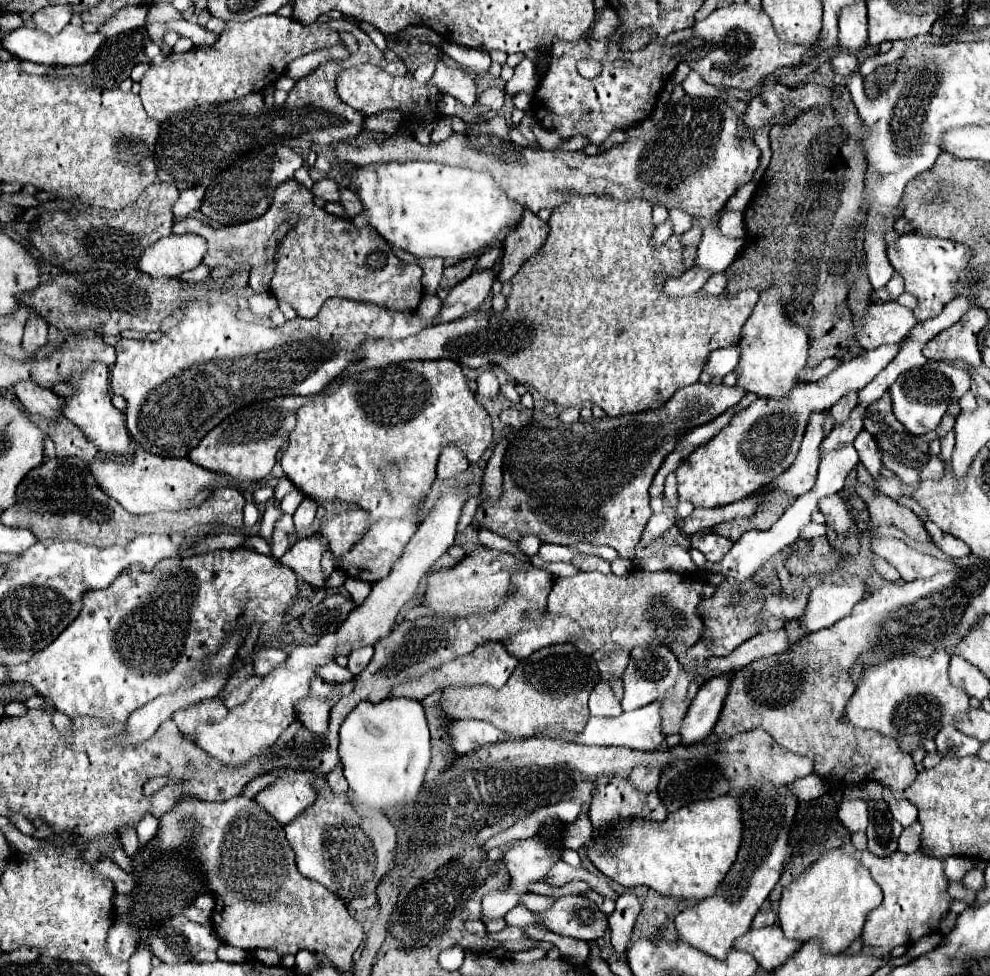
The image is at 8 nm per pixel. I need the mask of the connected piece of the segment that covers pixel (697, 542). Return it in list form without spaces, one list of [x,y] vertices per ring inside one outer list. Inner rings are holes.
[[[705,532],[705,534],[691,538],[691,548],[697,548],[699,552],[703,552],[703,556],[709,562],[721,562],[725,552],[729,552],[731,546],[733,542],[729,538],[713,534],[713,532]]]

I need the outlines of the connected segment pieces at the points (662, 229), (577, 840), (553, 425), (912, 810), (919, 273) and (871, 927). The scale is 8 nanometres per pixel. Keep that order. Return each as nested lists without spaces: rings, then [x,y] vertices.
[[[667,220],[665,224],[659,224],[659,226],[653,230],[651,244],[655,244],[655,246],[663,246],[663,244],[667,242],[669,236],[671,236],[671,222]]]
[[[579,814],[579,818],[567,826],[565,848],[579,850],[589,838],[591,838],[591,820],[587,814]]]
[[[701,382],[691,384],[691,390],[681,388],[679,392],[685,392],[689,396],[685,396],[681,402],[671,398],[665,406],[639,414],[625,414],[603,420],[577,420],[573,424],[563,424],[559,418],[553,416],[539,416],[531,420],[527,426],[515,432],[513,440],[509,440],[509,446],[505,450],[503,496],[493,504],[479,506],[475,522],[499,536],[509,538],[511,542],[519,542],[523,536],[533,534],[543,544],[575,546],[587,542],[593,546],[611,546],[619,552],[621,558],[633,560],[635,546],[641,538],[645,524],[651,518],[651,480],[665,456],[675,450],[677,436],[695,426],[711,422],[727,408],[735,406],[745,394],[745,390],[737,386]]]
[[[895,798],[889,802],[889,810],[893,814],[893,818],[903,824],[903,826],[911,826],[917,820],[917,806],[913,806],[909,800],[905,798]]]
[[[901,234],[887,248],[887,254],[893,268],[903,276],[905,290],[911,292],[919,300],[919,306],[915,308],[915,318],[919,322],[925,322],[937,316],[943,310],[943,306],[955,298],[957,276],[969,264],[973,250],[953,240],[925,238],[921,234]]]
[[[839,826],[843,834],[843,850],[857,860],[871,872],[873,880],[881,886],[883,890],[883,902],[879,908],[871,910],[861,934],[863,944],[873,944],[883,950],[893,950],[895,946],[909,944],[921,936],[927,936],[939,928],[941,918],[947,914],[949,904],[953,898],[947,892],[947,878],[943,874],[943,864],[941,860],[933,856],[923,856],[921,852],[913,854],[903,854],[895,852],[893,856],[873,856],[869,850],[855,850],[851,844],[851,834],[845,830],[845,826]]]

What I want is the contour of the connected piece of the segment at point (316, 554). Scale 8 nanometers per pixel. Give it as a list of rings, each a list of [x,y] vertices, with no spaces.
[[[321,534],[299,538],[287,554],[281,558],[285,566],[289,566],[299,578],[303,578],[307,584],[313,584],[315,588],[321,588],[325,582],[325,574],[319,566],[321,556],[327,552],[327,540]]]

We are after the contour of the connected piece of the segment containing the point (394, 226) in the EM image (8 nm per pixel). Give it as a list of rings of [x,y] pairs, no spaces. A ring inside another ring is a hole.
[[[389,162],[355,168],[349,172],[349,188],[357,192],[367,224],[373,226],[389,244],[419,258],[467,258],[493,246],[505,228],[515,224],[513,202],[499,184],[485,172],[453,168],[433,162]]]

